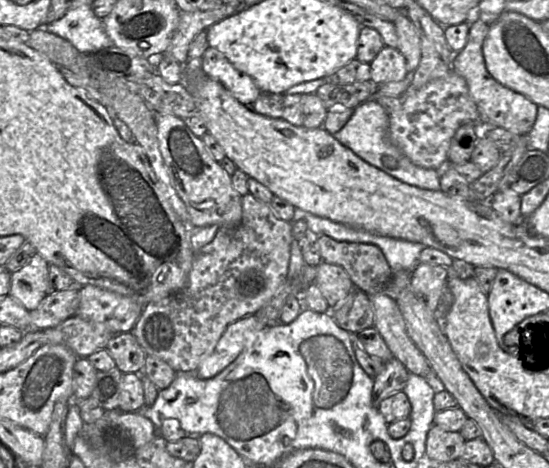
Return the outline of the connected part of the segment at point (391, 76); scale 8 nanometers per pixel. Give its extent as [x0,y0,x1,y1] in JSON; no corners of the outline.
[370,45,408,84]

